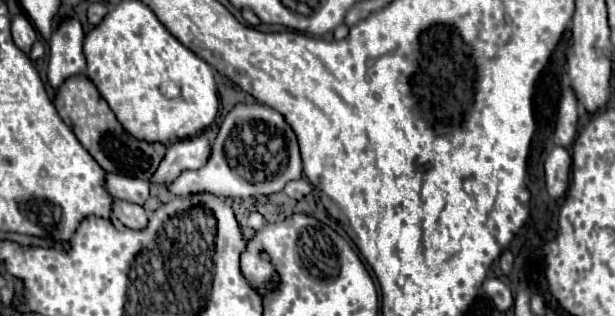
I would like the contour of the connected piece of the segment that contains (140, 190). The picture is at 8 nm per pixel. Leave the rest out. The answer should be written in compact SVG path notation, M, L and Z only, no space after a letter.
M107 174L107 190L113 198L127 200L133 204L145 204L149 198L149 182L139 178L127 178L119 174Z

